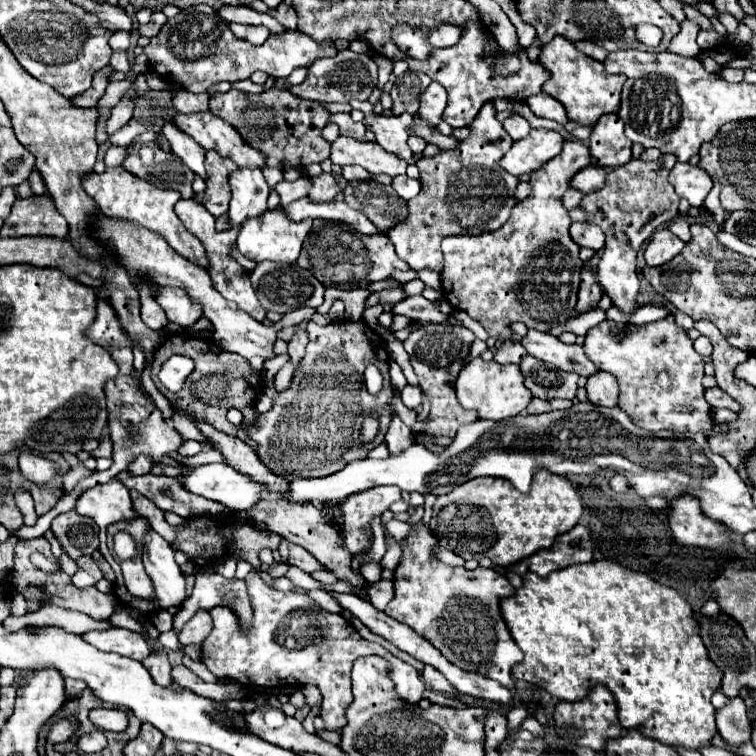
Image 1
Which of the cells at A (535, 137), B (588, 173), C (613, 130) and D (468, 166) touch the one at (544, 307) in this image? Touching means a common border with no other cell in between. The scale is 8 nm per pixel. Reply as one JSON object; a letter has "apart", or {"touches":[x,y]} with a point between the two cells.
{"A":{"touches":[550,160]},"B":{"touches":[574,175]},"C":{"touches":[589,153]},"D":{"touches":[471,234]}}

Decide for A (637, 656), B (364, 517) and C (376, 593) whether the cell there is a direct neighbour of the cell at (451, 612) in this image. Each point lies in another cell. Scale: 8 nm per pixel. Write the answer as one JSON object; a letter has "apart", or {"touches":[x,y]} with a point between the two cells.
{"A":{"touches":[510,633]},"B":"apart","C":{"touches":[393,597]}}

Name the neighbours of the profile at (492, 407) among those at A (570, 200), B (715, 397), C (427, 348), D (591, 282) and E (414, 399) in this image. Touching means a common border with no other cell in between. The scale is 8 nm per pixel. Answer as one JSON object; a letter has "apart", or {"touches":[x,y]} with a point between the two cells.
{"A":"apart","B":"apart","C":{"touches":[458,400]},"D":"apart","E":"apart"}

